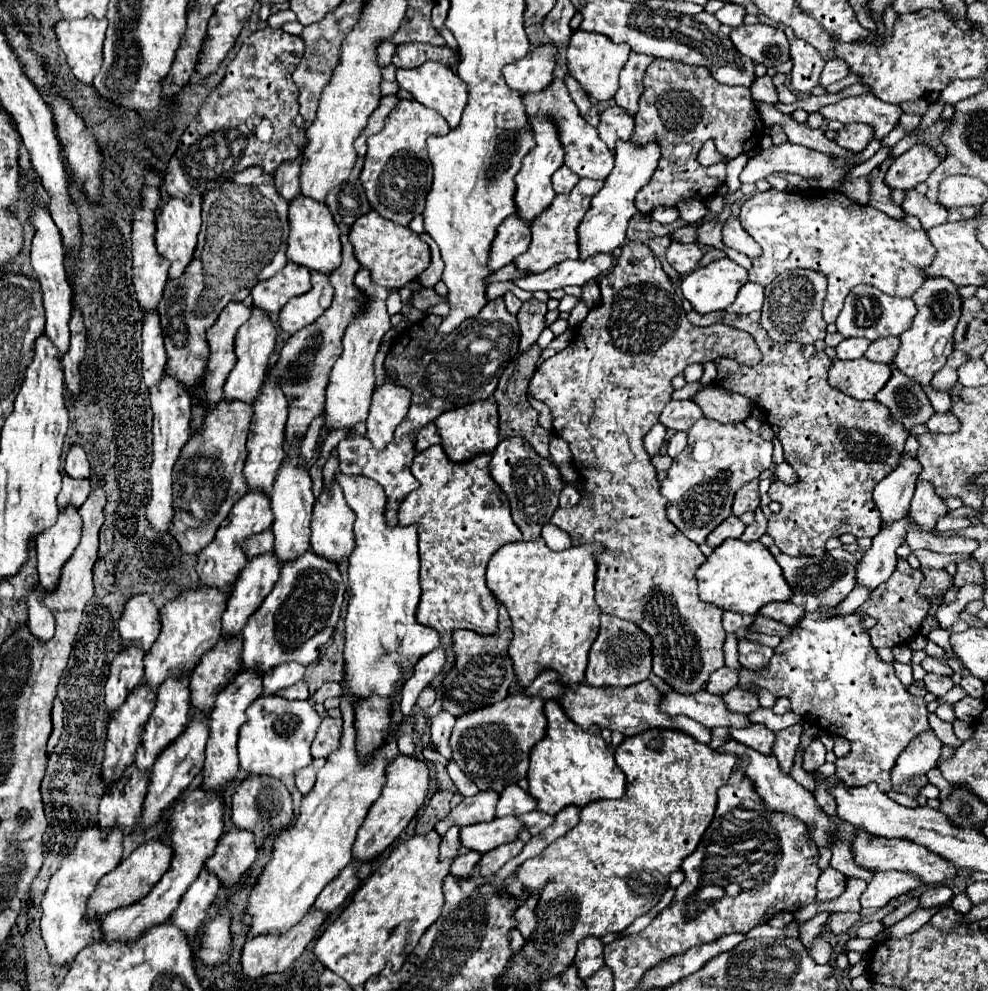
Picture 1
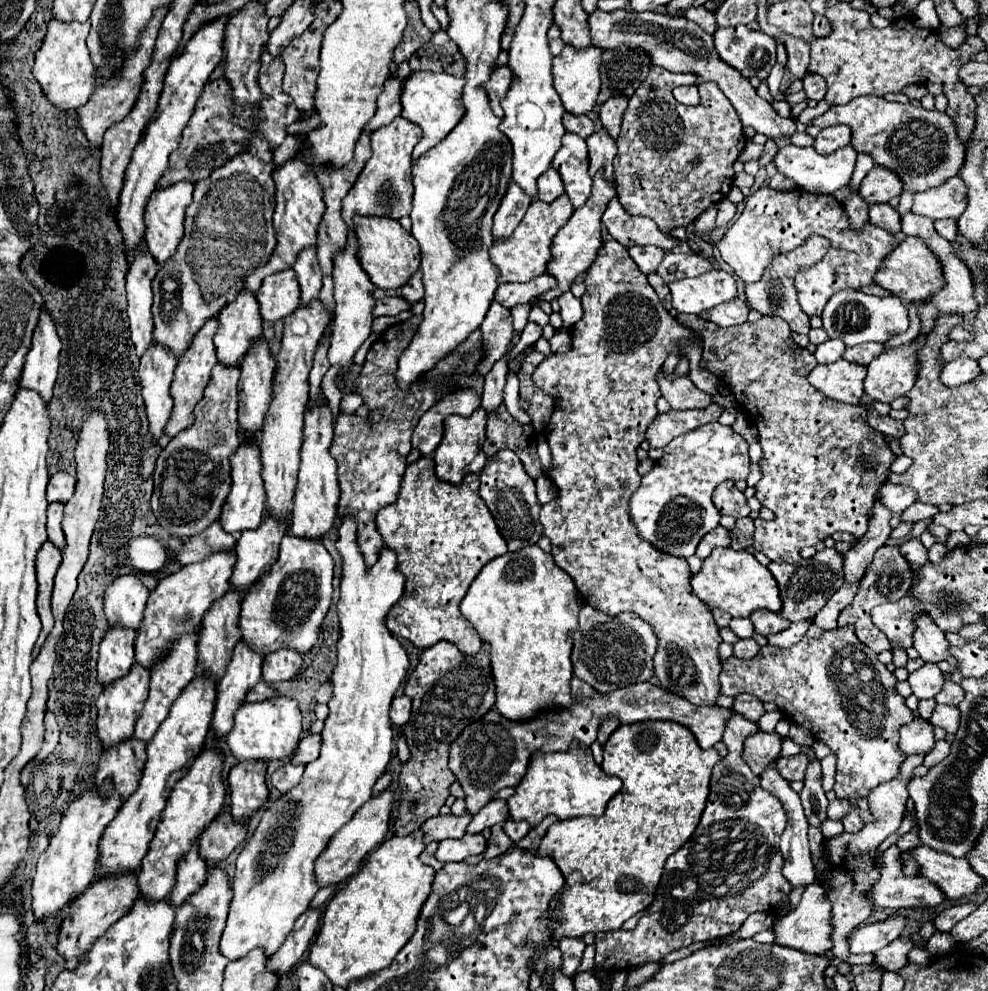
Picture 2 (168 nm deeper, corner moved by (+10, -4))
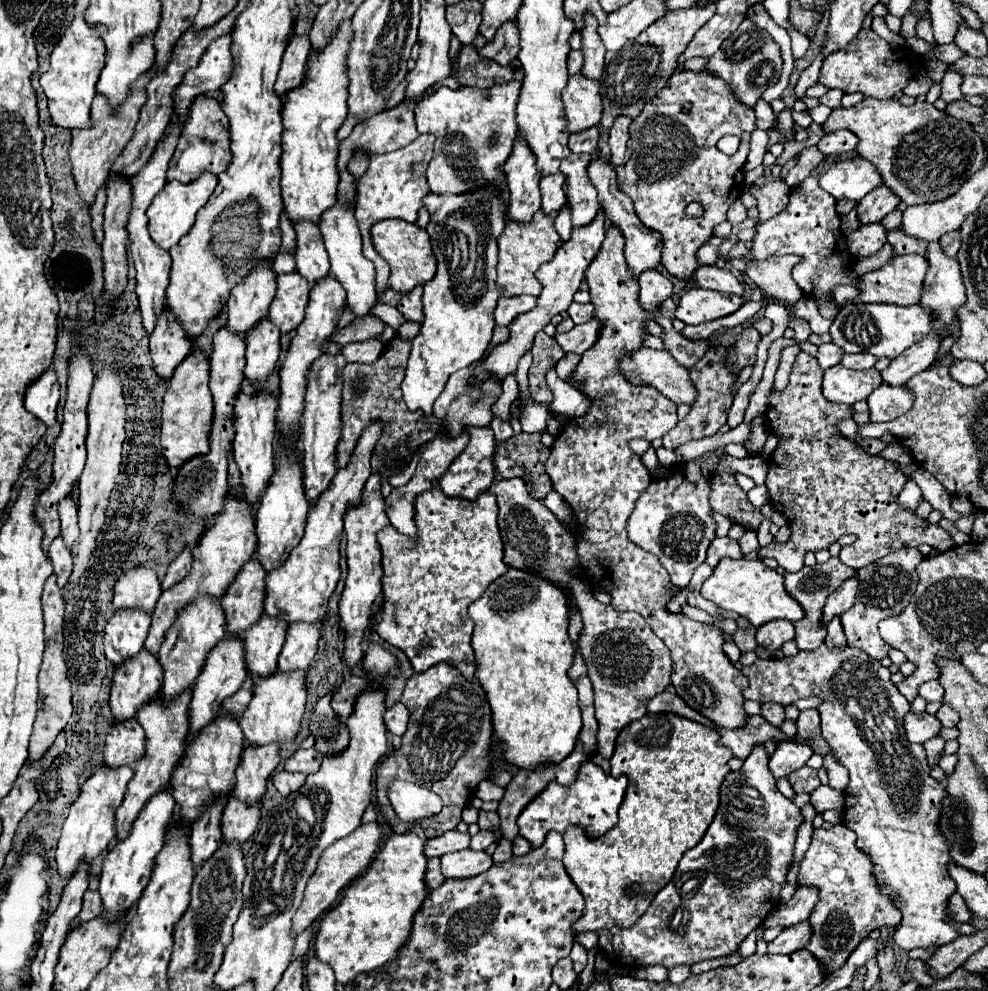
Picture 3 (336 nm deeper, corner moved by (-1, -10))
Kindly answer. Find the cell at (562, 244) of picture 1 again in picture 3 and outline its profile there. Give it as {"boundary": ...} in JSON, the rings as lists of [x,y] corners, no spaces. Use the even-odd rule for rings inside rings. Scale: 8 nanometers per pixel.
{"boundary":[[[538,210],[530,224],[506,224],[502,236],[498,238],[498,284],[502,286],[502,296],[520,294],[540,294],[540,282],[536,280],[536,270],[540,264],[552,260],[560,246],[560,234],[554,228],[556,212],[544,214]]]}

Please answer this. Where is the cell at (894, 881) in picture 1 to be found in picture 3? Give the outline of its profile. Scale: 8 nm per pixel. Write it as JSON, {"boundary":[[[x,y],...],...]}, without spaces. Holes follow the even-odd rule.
{"boundary":[[[958,892],[952,894],[948,900],[948,916],[952,916],[952,920],[956,920],[956,922],[970,922],[970,918],[972,918],[970,910],[964,904],[964,898]]]}

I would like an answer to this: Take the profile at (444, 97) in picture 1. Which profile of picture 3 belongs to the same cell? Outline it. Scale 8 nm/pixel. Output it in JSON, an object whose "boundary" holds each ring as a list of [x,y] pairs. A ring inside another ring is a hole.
{"boundary":[[[518,80],[484,90],[470,86],[452,90],[448,86],[440,86],[430,96],[420,100],[420,104],[416,104],[414,114],[418,132],[430,132],[436,136],[434,156],[426,170],[426,178],[432,192],[436,194],[468,192],[486,184],[494,184],[504,192],[506,184],[498,166],[504,164],[506,158],[510,156],[516,138],[518,92],[520,92]],[[480,124],[484,124],[484,128],[480,128]],[[470,126],[474,126],[472,128],[476,132],[474,138],[466,134]],[[494,136],[500,136],[500,140],[496,144],[490,144]]]}

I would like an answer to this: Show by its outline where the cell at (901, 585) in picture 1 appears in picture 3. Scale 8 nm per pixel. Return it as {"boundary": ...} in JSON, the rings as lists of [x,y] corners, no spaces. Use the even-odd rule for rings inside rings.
{"boundary":[[[902,548],[902,550],[892,552],[892,554],[888,554],[888,556],[884,556],[884,558],[880,558],[880,560],[858,570],[860,590],[856,594],[856,604],[852,610],[848,610],[840,616],[842,626],[844,626],[844,634],[846,634],[850,646],[868,652],[876,660],[882,660],[888,656],[890,646],[878,634],[878,622],[882,618],[900,614],[908,606],[908,602],[916,590],[916,584],[918,584],[916,568],[918,568],[920,560],[924,560],[920,550]]]}

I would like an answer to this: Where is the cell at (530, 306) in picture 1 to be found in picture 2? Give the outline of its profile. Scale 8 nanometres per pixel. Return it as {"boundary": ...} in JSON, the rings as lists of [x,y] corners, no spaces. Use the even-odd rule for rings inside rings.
{"boundary":[[[497,362],[497,366],[493,366],[493,370],[485,376],[485,384],[483,384],[483,394],[481,394],[481,408],[491,414],[497,410],[497,406],[503,404],[503,388],[505,388],[505,376],[507,376],[507,364]]]}

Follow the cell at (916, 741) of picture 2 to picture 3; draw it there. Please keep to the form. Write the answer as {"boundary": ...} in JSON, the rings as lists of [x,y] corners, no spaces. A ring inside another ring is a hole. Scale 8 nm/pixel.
{"boundary":[[[908,712],[906,720],[904,720],[904,728],[906,728],[906,736],[912,742],[920,742],[924,744],[930,738],[936,738],[942,730],[942,724],[936,716],[930,716],[928,712],[924,714],[914,714]]]}

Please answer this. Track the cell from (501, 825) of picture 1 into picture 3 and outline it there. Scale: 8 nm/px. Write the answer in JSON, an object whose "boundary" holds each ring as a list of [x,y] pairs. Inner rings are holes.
{"boundary":[[[470,848],[442,856],[442,874],[446,878],[472,878],[492,866],[492,856],[484,850],[472,852]]]}

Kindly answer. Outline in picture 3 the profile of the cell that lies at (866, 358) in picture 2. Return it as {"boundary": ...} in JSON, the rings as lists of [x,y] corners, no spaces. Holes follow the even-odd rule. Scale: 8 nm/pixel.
{"boundary":[[[860,352],[860,354],[846,354],[840,364],[846,368],[854,368],[854,370],[866,370],[866,368],[874,368],[876,362],[878,362],[878,356]]]}

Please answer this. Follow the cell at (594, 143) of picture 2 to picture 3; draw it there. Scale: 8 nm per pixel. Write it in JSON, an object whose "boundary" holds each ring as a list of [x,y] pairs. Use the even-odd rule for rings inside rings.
{"boundary":[[[598,156],[590,166],[588,166],[588,174],[590,174],[590,182],[596,186],[598,190],[598,196],[600,196],[600,204],[606,212],[606,218],[612,222],[614,228],[618,228],[626,240],[626,262],[630,266],[630,272],[634,276],[638,276],[640,272],[652,268],[652,266],[658,266],[660,264],[660,256],[662,256],[662,240],[660,240],[660,234],[656,230],[650,230],[646,228],[644,224],[640,224],[636,212],[634,212],[634,206],[632,206],[632,200],[628,194],[624,194],[620,188],[618,188],[618,180],[616,180],[616,166],[612,166],[612,160],[610,158],[604,158],[604,156]]]}

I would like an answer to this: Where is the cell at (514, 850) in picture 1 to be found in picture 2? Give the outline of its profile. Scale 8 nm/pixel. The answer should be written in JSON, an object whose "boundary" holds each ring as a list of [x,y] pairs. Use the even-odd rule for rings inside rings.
{"boundary":[[[497,824],[491,828],[491,838],[487,840],[487,850],[485,850],[485,858],[495,858],[495,856],[501,856],[505,854],[509,848],[511,848],[511,840],[509,836],[503,832],[503,824]]]}

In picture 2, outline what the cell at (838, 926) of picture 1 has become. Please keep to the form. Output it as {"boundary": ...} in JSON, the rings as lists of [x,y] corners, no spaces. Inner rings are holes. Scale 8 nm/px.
{"boundary":[[[811,884],[805,888],[805,892],[801,894],[799,904],[789,910],[781,920],[777,920],[773,924],[773,932],[775,932],[775,942],[779,946],[789,946],[789,948],[797,948],[803,952],[811,952],[811,954],[823,954],[831,948],[831,938],[829,938],[829,930],[831,930],[831,922],[829,922],[829,898],[825,896],[825,890],[817,884]]]}

